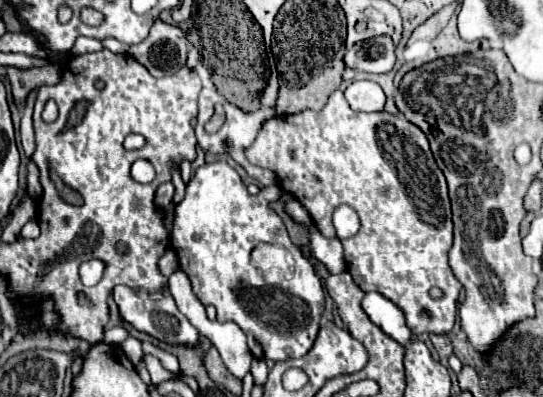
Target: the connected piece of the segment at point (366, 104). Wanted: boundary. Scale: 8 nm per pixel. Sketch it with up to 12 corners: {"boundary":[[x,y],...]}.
{"boundary":[[354,81],[344,95],[354,111],[382,111],[386,95],[374,81]]}

